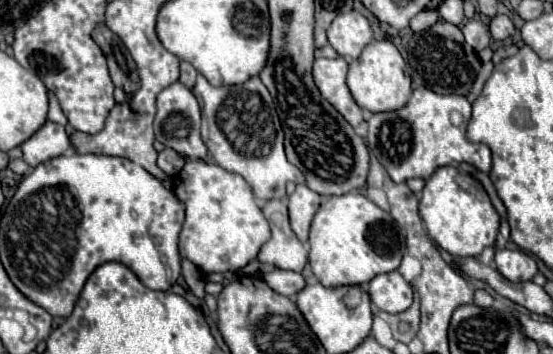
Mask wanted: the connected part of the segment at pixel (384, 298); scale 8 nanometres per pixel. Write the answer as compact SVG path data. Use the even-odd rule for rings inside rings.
M395 270L387 274L379 274L369 282L369 296L371 302L389 314L399 314L407 310L413 302L411 284Z

